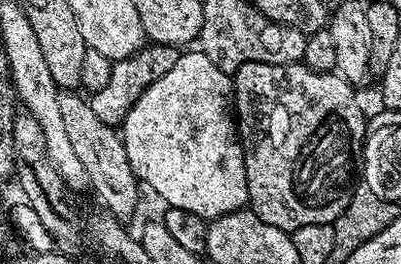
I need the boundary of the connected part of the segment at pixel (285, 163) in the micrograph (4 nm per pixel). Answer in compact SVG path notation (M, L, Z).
M302 61L290 62L289 64L265 64L264 62L246 62L235 70L233 75L233 113L237 119L239 140L243 144L243 155L245 156L245 176L247 177L247 200L249 209L265 224L273 224L273 228L281 228L285 231L293 231L297 228L305 228L305 224L334 224L341 212L349 204L349 200L355 191L357 175L361 170L361 159L363 156L363 144L369 133L369 126L363 123L363 110L355 99L356 87L348 82L346 78L335 72L322 74L311 70L303 65Z

